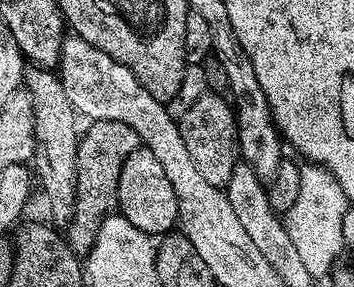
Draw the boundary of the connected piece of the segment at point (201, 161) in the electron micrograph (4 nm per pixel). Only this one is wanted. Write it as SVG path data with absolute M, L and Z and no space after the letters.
M206 91L186 109L186 114L178 121L178 130L184 135L184 147L188 147L188 155L192 155L200 175L212 183L212 187L225 190L228 179L239 160L238 128L234 122L234 111L231 102L223 94Z

